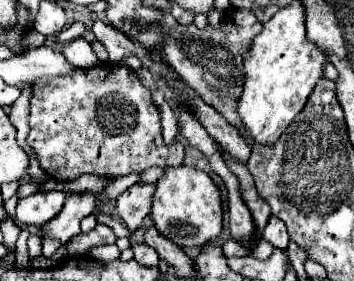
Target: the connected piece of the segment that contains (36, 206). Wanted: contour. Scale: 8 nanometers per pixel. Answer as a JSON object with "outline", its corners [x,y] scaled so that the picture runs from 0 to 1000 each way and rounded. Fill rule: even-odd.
{"outline":[[[107,683],[51,712],[45,783],[85,804],[119,804],[141,790],[181,733],[186,683]]]}

